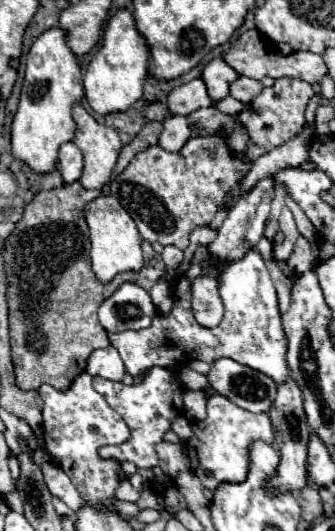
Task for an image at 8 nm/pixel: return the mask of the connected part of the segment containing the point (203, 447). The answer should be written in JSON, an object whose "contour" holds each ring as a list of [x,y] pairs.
{"contour":[[[214,394],[208,398],[208,416],[200,422],[192,424],[192,438],[186,442],[186,452],[190,458],[190,468],[196,472],[196,476],[202,478],[202,486],[208,490],[216,490],[224,482],[244,482],[248,476],[250,456],[248,450],[254,440],[264,440],[268,444],[274,444],[274,430],[270,416],[266,412],[252,414],[230,400],[226,400],[220,394]]]}

